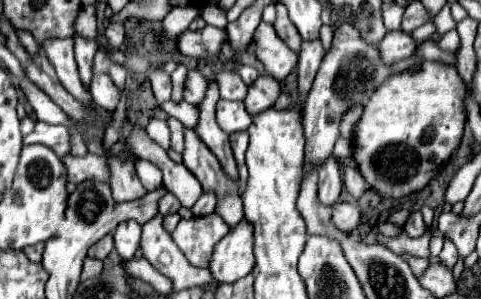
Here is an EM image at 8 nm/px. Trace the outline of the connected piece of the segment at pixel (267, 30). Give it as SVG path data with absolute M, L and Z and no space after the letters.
M260 20L260 26L254 32L252 46L256 58L264 64L266 74L276 78L278 82L282 82L298 64L298 54L292 52L280 40L280 36L276 36L272 24L266 24L264 20Z

